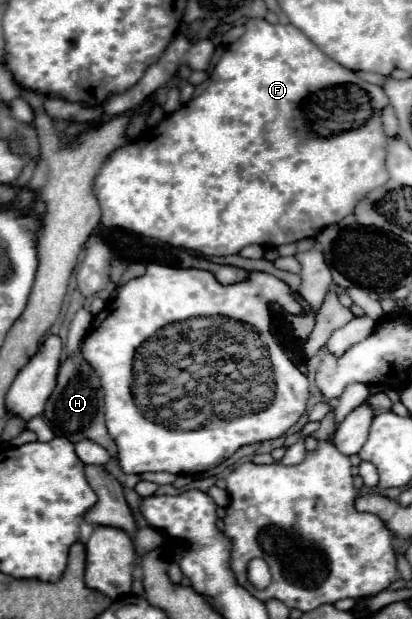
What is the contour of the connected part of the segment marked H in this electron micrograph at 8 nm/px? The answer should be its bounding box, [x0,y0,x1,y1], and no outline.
[44,354,118,456]

